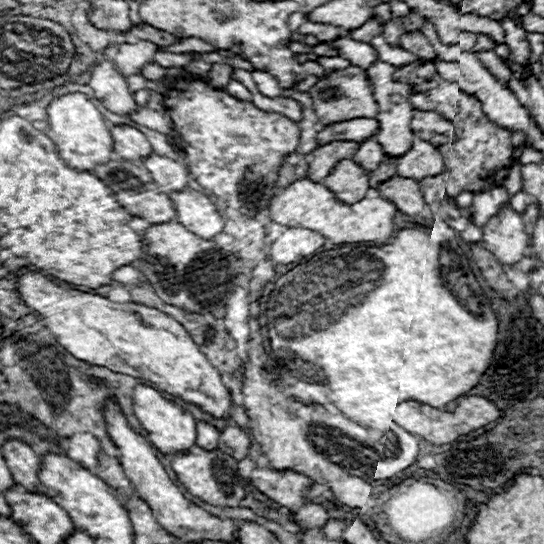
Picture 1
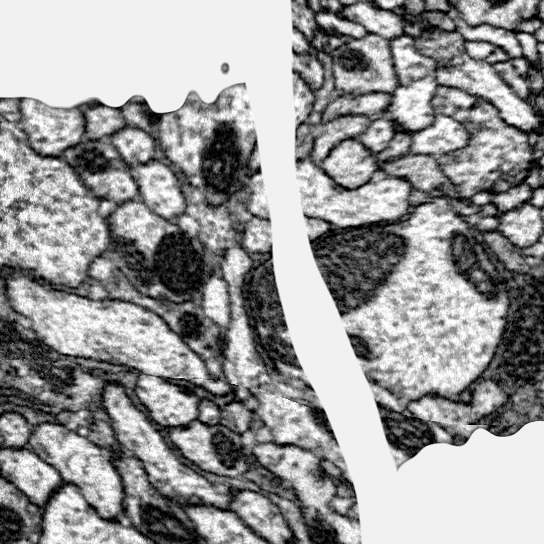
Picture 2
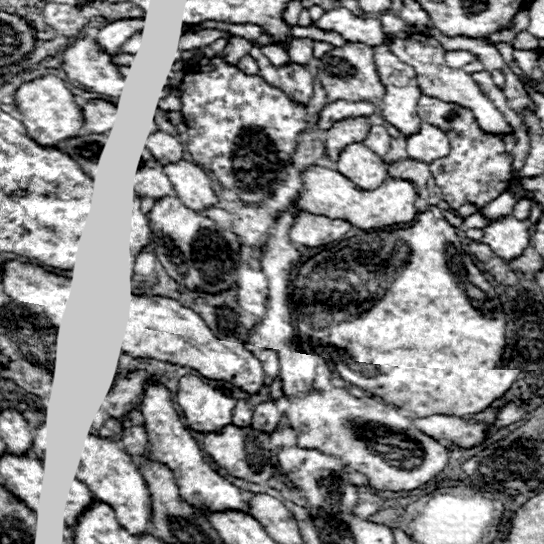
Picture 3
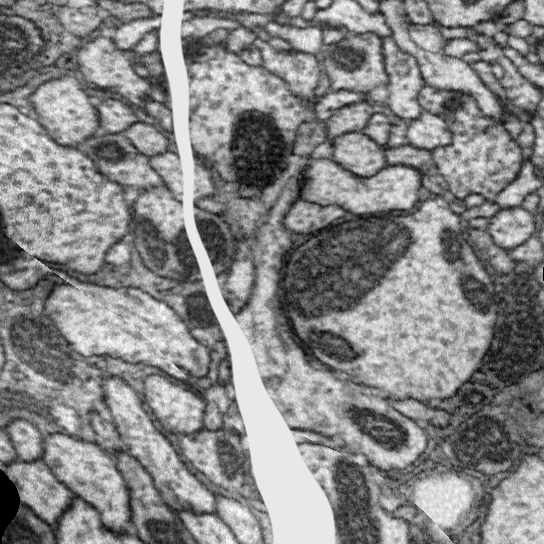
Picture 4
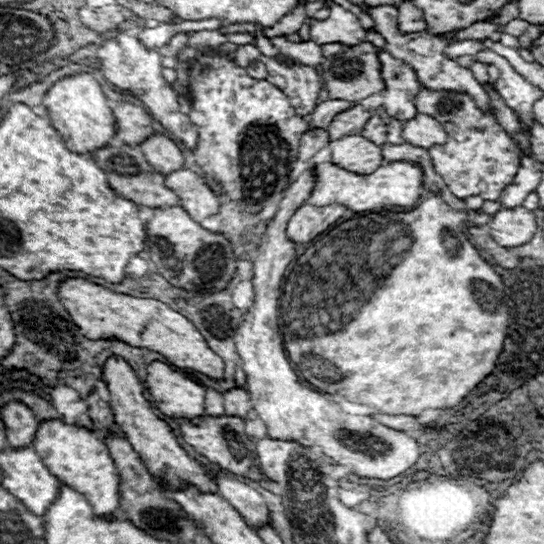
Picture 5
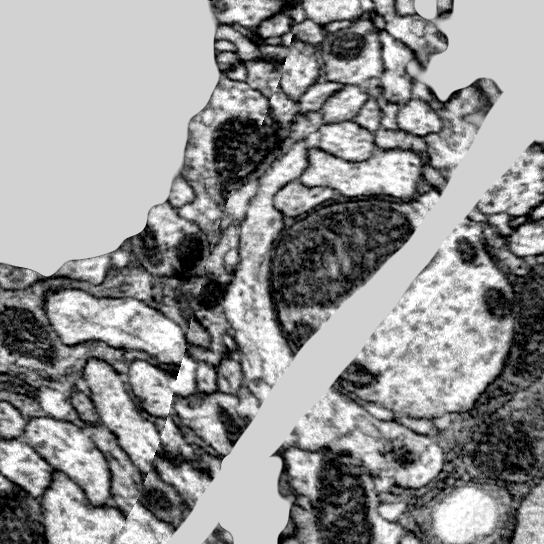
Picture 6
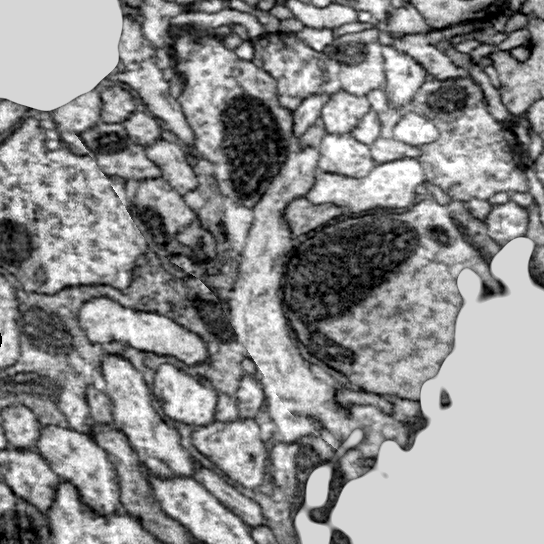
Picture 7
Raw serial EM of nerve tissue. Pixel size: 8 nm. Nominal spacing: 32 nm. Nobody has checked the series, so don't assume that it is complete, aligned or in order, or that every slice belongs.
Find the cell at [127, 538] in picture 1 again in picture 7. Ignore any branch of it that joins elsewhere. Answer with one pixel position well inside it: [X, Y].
[75, 458]

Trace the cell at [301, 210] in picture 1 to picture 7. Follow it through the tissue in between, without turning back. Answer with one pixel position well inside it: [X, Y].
[393, 184]

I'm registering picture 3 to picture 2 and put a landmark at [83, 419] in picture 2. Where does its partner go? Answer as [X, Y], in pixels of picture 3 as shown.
[122, 431]

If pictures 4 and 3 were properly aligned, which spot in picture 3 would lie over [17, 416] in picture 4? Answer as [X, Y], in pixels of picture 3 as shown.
[4, 403]

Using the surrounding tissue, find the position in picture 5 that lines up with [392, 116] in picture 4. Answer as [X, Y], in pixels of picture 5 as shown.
[388, 118]

